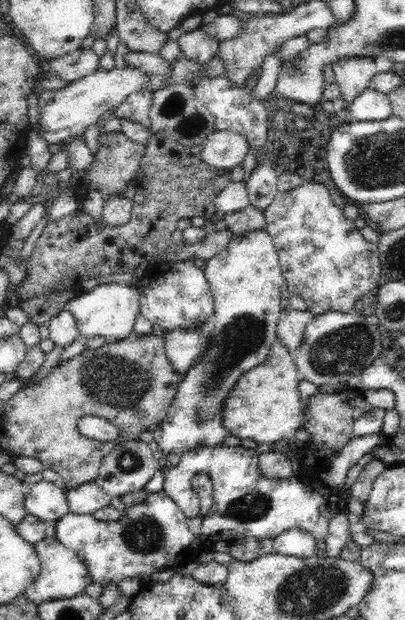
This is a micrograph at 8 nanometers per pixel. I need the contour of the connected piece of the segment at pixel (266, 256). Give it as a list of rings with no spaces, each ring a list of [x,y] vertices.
[[[248,230],[243,235],[232,237],[229,245],[209,258],[203,272],[209,282],[215,302],[216,315],[214,330],[208,337],[208,346],[200,360],[188,368],[185,377],[177,386],[177,394],[168,407],[166,418],[153,431],[154,446],[166,454],[176,454],[182,457],[192,449],[208,446],[224,445],[224,438],[230,436],[223,424],[223,406],[228,393],[234,388],[242,374],[252,367],[262,364],[271,352],[273,342],[276,341],[282,309],[282,294],[280,290],[284,284],[279,256],[272,237],[265,230]]]

